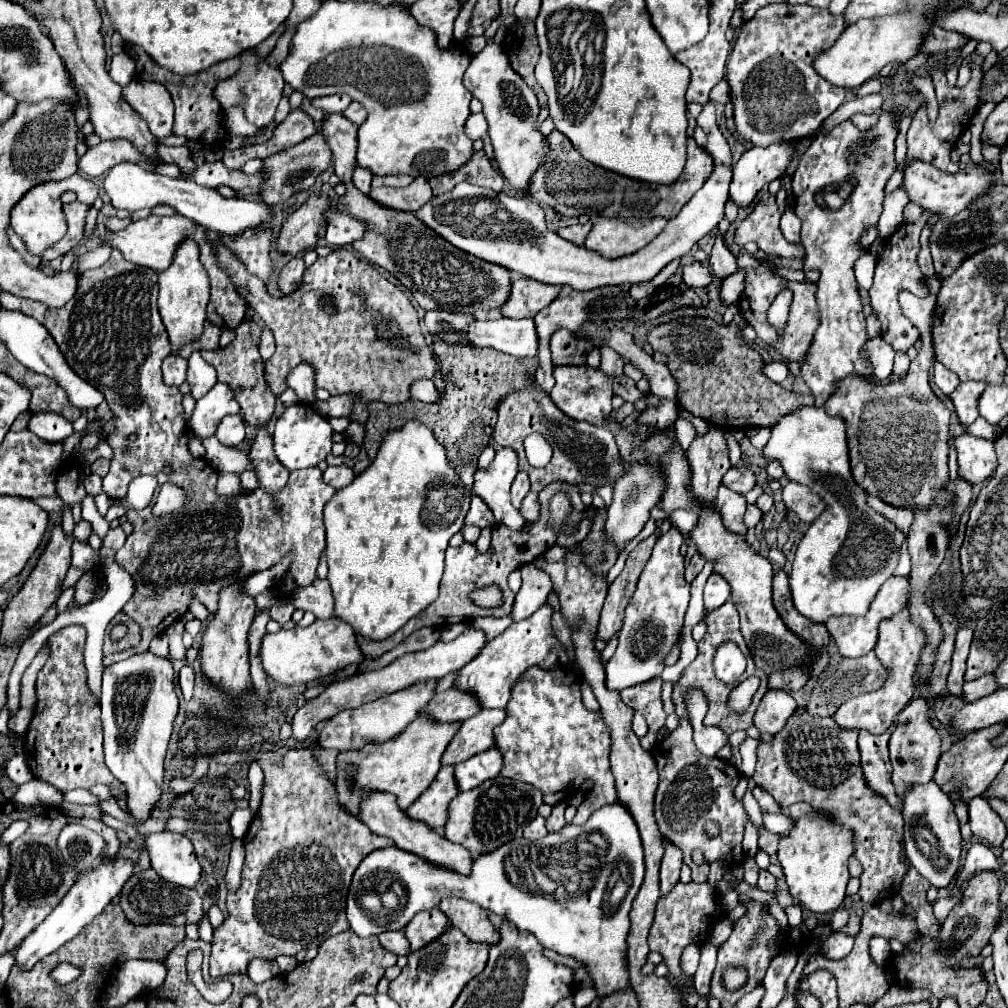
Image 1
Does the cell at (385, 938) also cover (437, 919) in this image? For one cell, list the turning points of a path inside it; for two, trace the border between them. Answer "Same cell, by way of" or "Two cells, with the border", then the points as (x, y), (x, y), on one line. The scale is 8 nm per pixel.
Two cells, with the border (404, 930), (406, 939), (408, 939), (410, 944), (410, 950)

